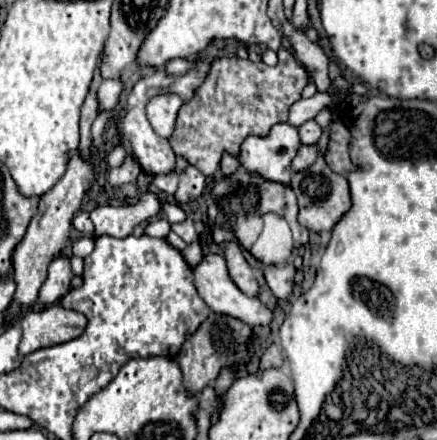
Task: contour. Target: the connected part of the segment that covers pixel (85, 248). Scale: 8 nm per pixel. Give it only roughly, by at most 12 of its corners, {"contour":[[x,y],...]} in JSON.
{"contour":[[83,236],[73,244],[73,254],[87,258],[93,252],[93,240]]}

